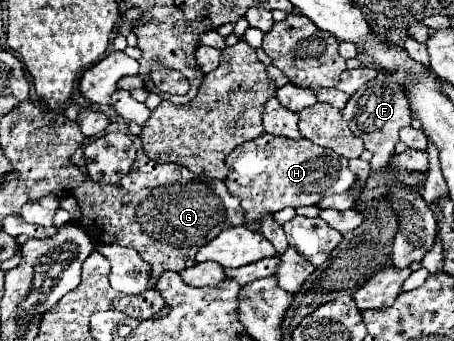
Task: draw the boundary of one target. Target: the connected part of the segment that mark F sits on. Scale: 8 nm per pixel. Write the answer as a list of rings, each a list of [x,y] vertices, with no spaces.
[[[384,75],[384,79],[374,79],[366,83],[362,89],[358,89],[348,105],[342,109],[344,119],[348,121],[354,135],[364,139],[364,147],[374,153],[370,167],[372,173],[382,173],[388,165],[390,155],[394,153],[394,145],[398,143],[398,131],[412,123],[412,111],[406,95],[402,93],[400,79],[396,75]]]

